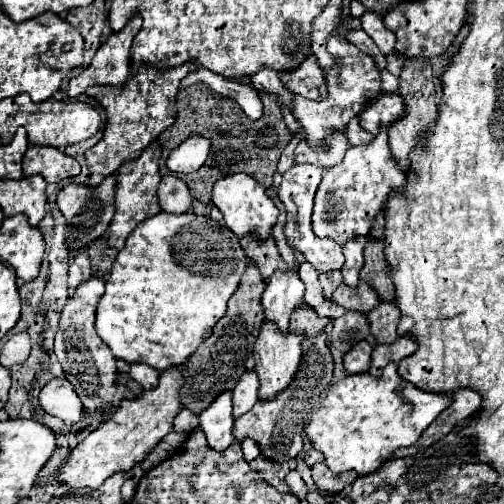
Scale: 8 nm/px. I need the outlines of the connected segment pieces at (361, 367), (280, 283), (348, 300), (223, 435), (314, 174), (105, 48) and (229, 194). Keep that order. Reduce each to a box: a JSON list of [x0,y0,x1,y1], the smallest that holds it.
[[344,341,372,373],[262,269,304,331],[332,281,378,313],[200,391,234,451],[278,165,344,273],[66,15,142,97],[212,173,278,239]]

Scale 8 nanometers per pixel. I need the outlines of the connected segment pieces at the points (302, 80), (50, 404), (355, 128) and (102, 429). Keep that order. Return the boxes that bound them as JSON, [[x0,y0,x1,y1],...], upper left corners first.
[[280,55,326,99],[38,379,84,423],[346,119,372,145],[58,367,184,489]]

